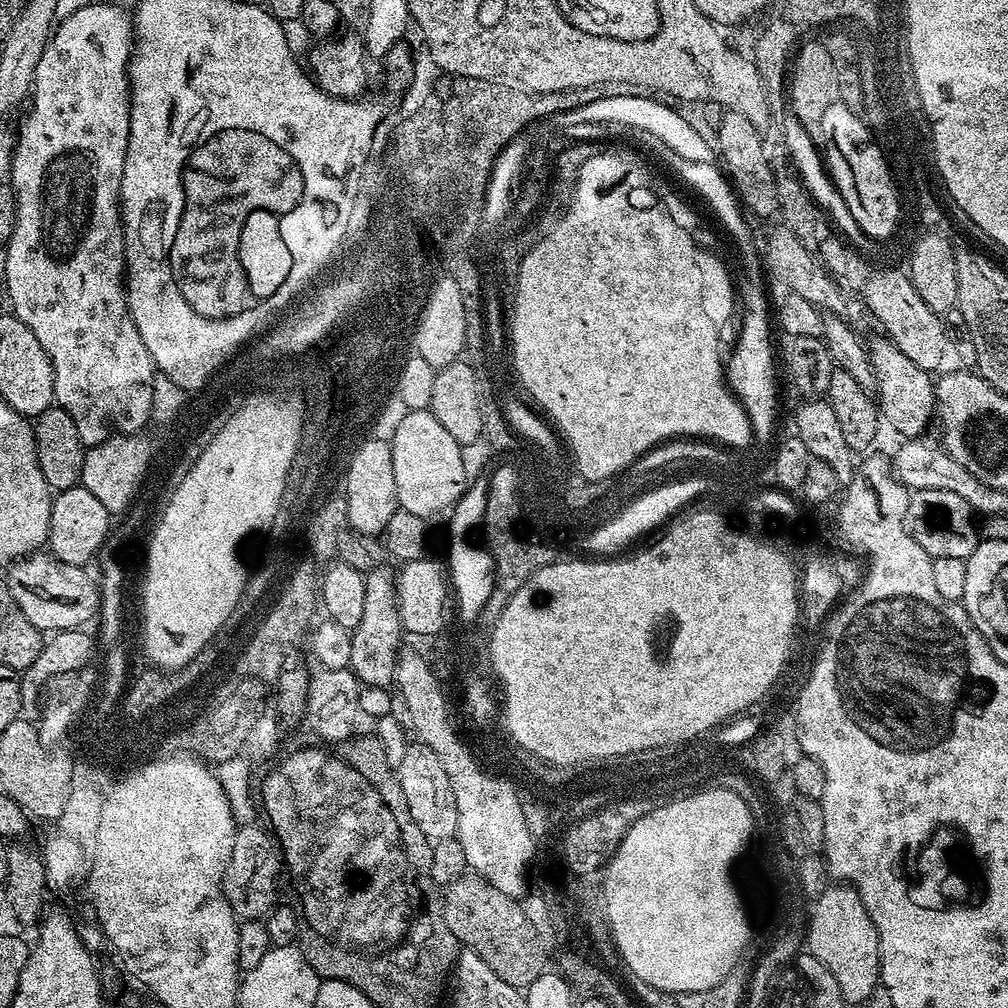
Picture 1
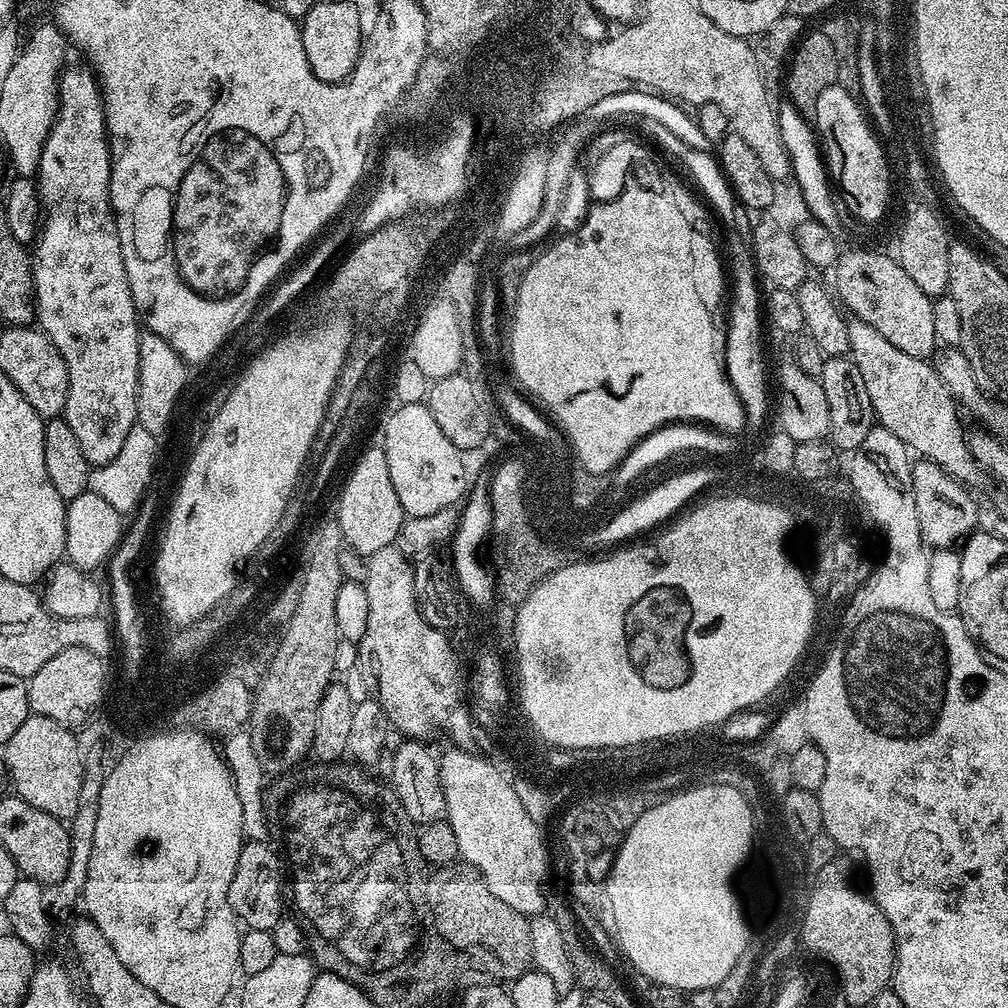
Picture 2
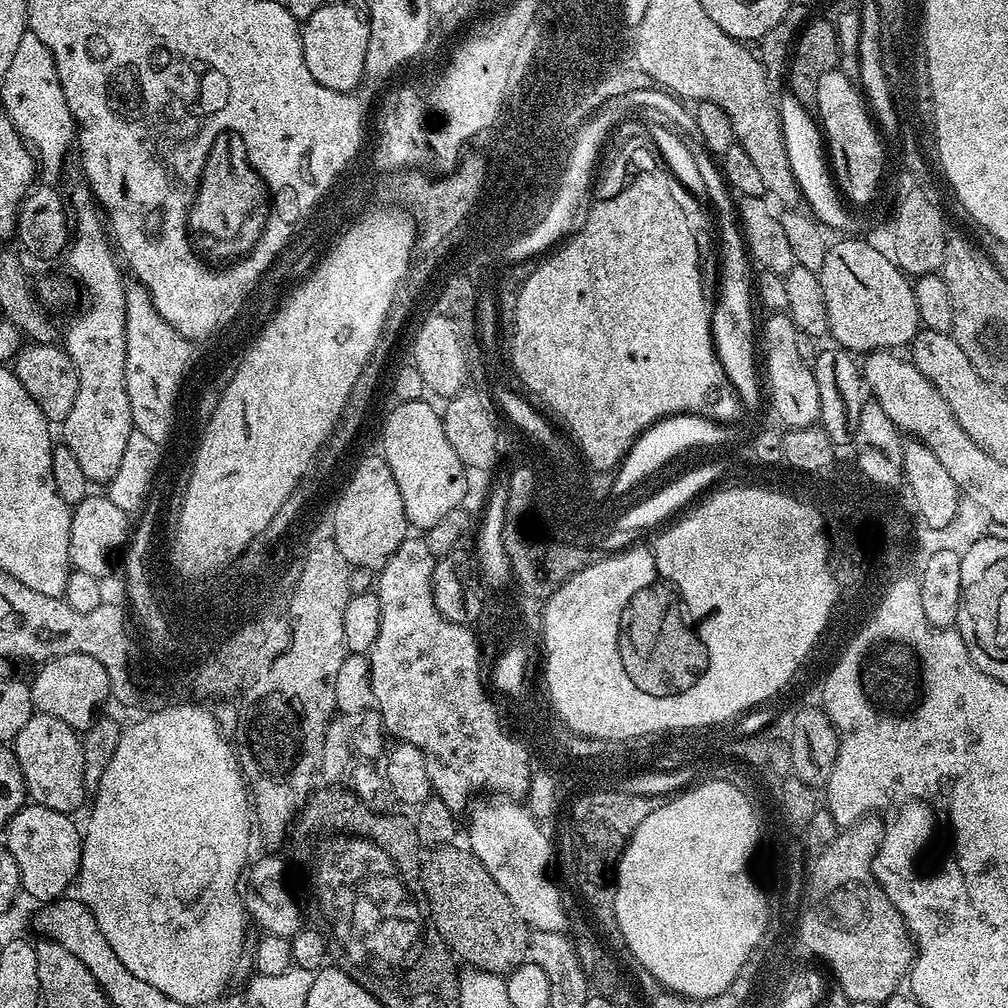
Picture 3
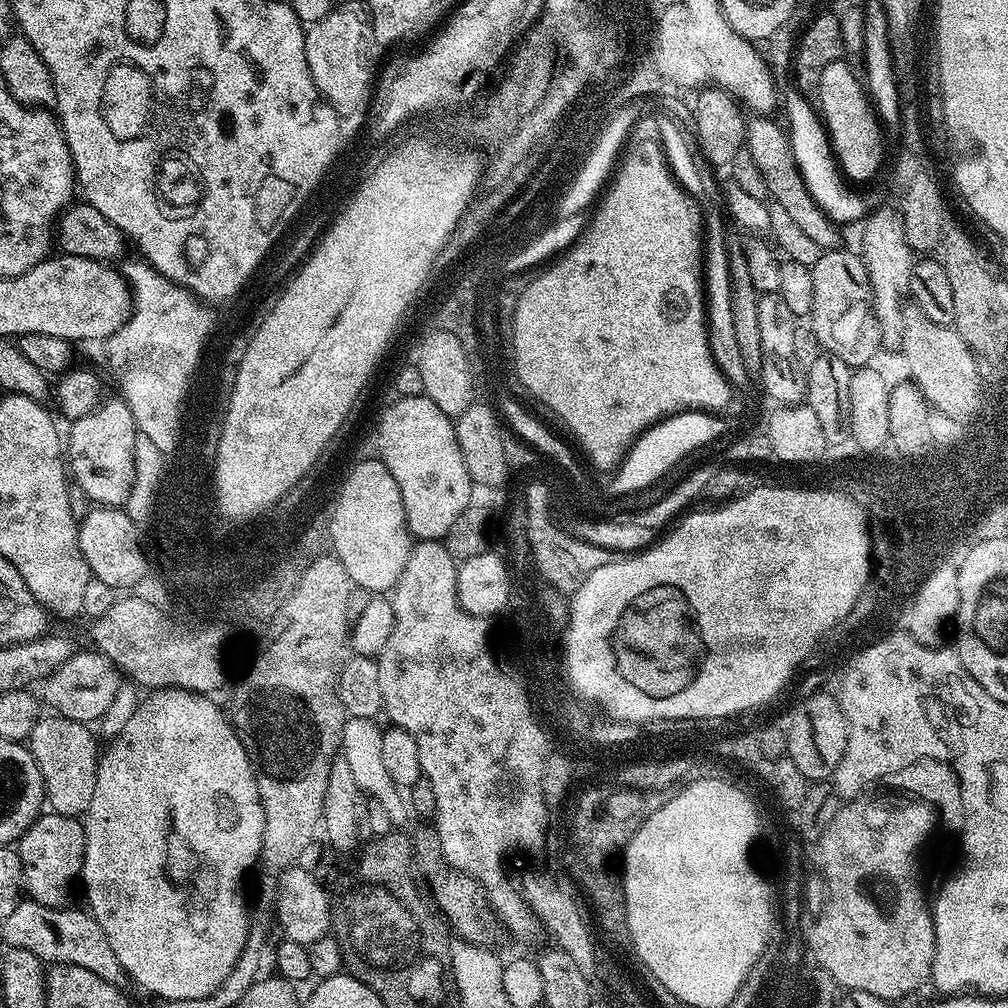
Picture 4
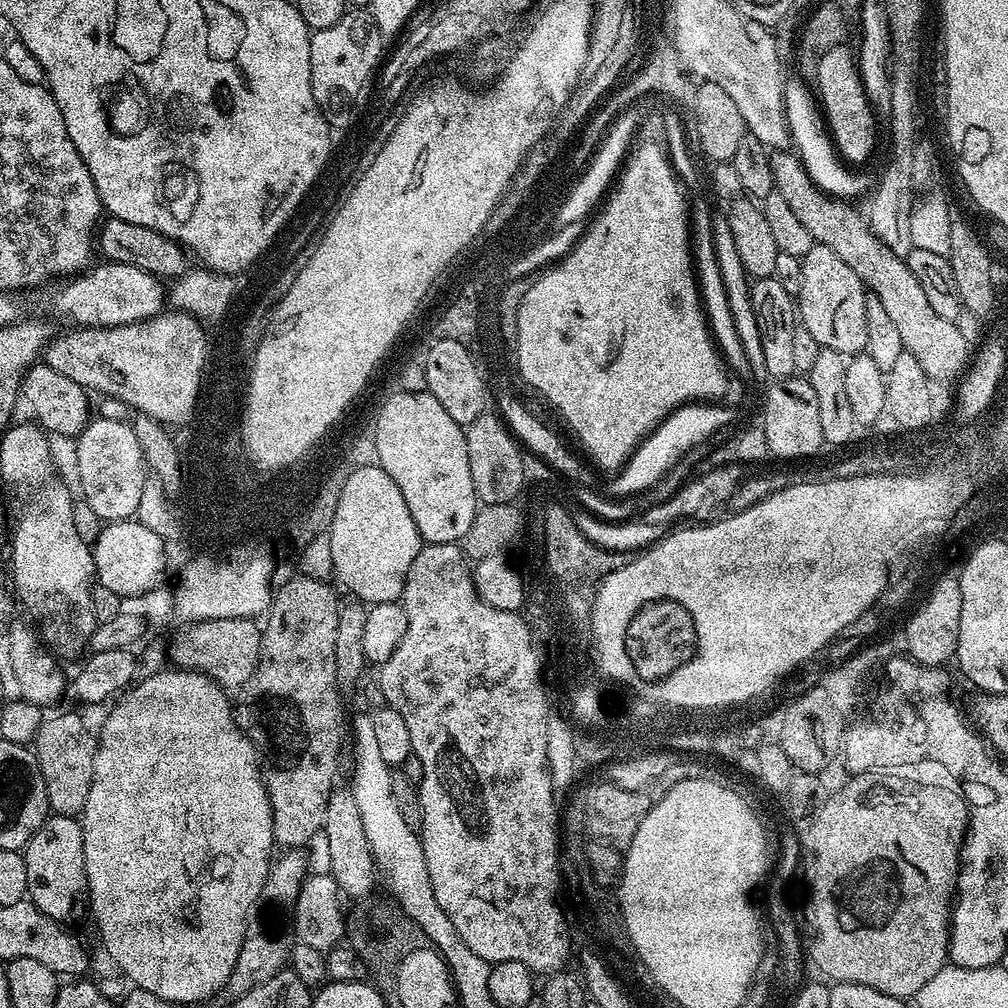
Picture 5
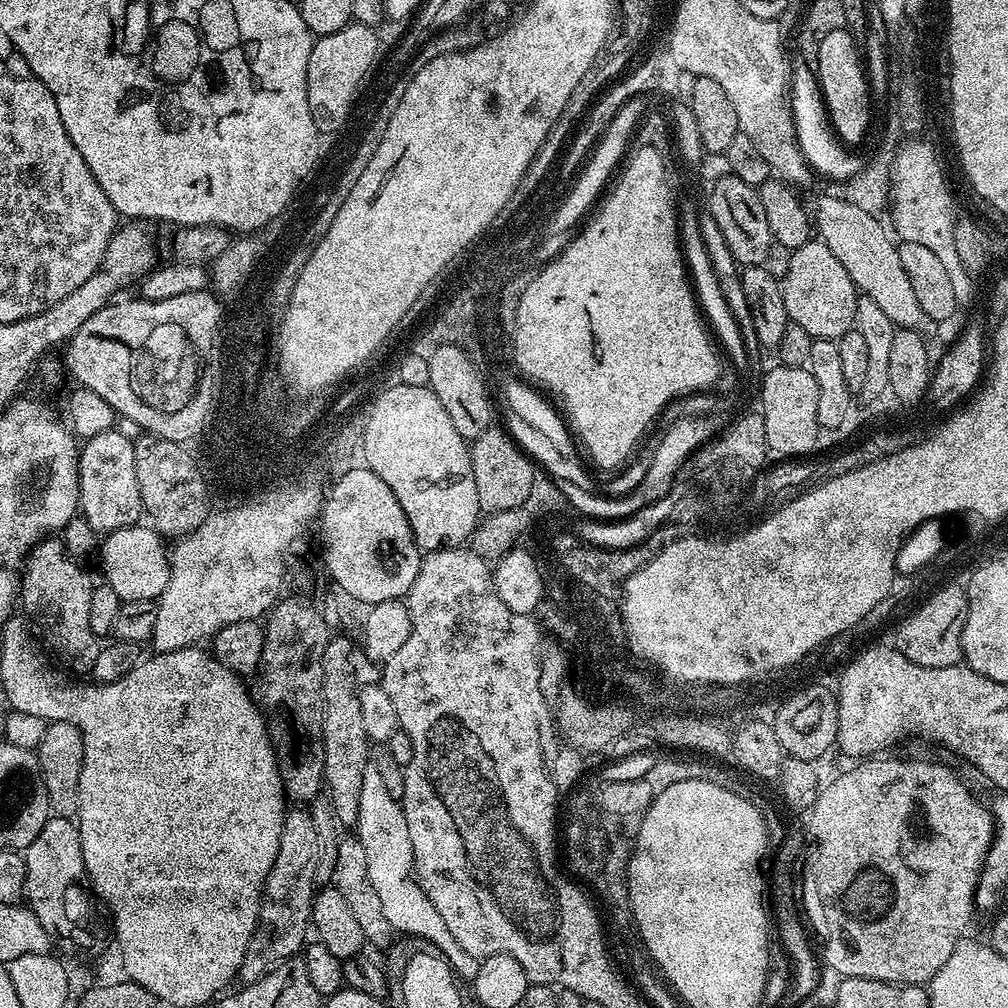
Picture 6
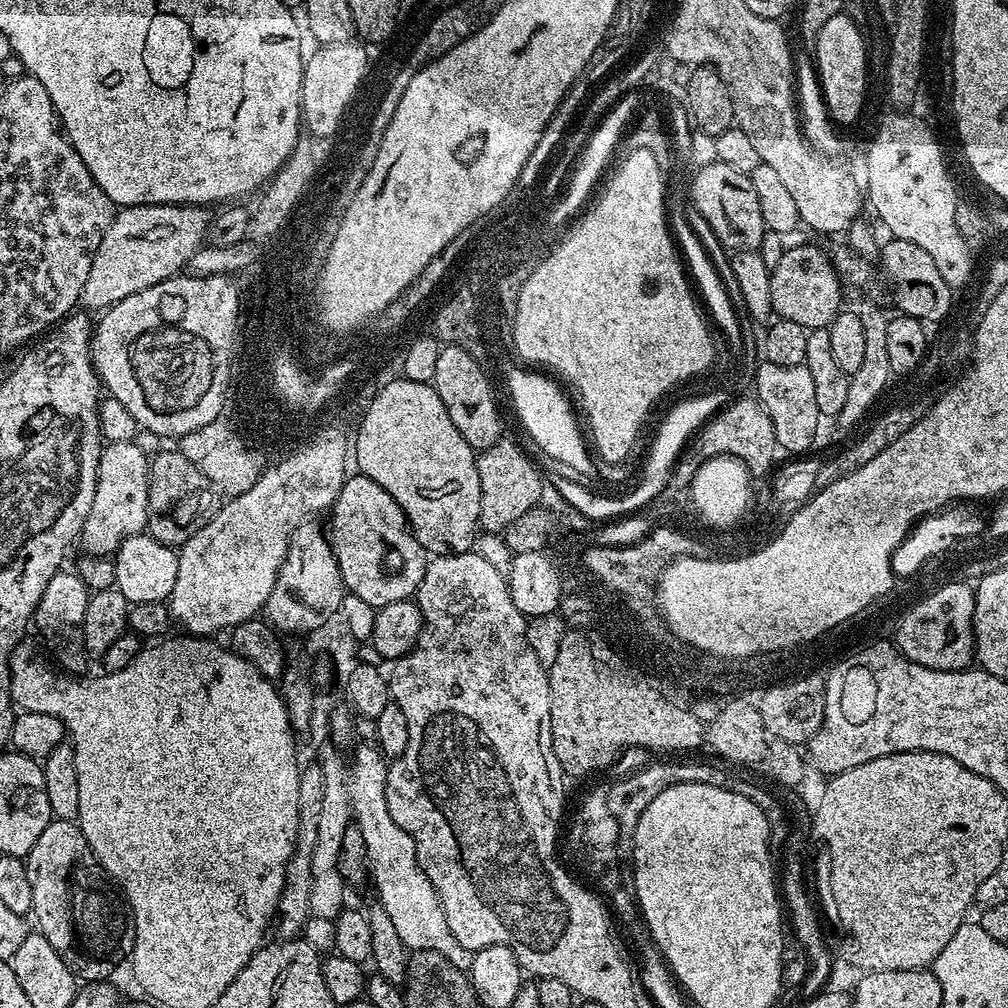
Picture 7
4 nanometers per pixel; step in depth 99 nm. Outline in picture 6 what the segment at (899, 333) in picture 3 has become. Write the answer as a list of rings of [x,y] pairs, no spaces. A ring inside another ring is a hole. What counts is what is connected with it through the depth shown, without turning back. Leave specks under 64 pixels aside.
[[[818,238],[808,239],[804,245],[792,249],[790,266],[780,281],[780,289],[789,321],[802,326],[806,334],[818,340],[839,341],[841,336],[853,331],[858,299],[856,287],[842,262],[834,258],[830,246]]]

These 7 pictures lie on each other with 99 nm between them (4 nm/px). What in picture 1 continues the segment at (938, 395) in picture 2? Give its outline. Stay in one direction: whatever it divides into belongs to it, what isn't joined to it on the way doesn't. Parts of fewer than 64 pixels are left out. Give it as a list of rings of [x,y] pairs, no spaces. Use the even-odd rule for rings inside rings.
[[[877,334],[867,341],[868,361],[876,375],[875,395],[878,397],[878,411],[883,423],[888,424],[900,438],[920,438],[925,435],[928,423],[933,423],[936,410],[936,390],[929,373],[923,372],[891,340]]]

